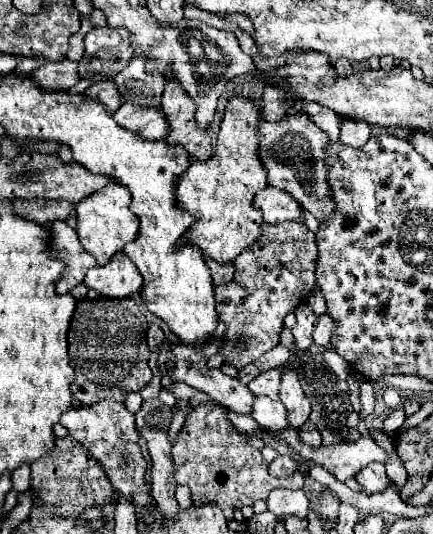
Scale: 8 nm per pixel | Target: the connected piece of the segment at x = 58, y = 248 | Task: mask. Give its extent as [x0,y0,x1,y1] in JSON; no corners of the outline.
[47,221,97,295]

